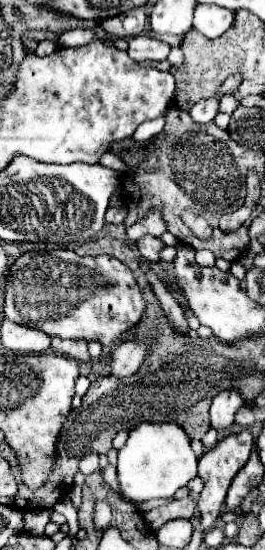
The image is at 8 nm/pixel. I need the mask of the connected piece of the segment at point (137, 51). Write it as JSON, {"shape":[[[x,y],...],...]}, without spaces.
{"shape":[[[139,34],[135,38],[129,38],[127,54],[135,62],[147,62],[147,60],[165,60],[169,50],[171,48],[165,42],[149,38],[145,34]]]}

